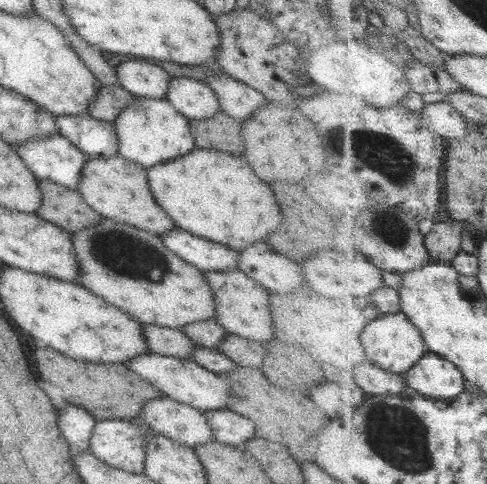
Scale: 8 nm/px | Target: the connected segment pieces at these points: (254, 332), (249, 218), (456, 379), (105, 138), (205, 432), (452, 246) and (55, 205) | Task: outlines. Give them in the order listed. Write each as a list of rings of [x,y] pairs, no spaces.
[[[238,268],[233,271],[207,271],[203,273],[214,298],[213,319],[227,333],[259,342],[273,338],[270,302],[268,301],[269,292]]]
[[[195,148],[189,154],[177,156],[161,164],[154,164],[145,171],[155,204],[169,215],[175,227],[199,238],[221,242],[230,249],[239,251],[239,248],[257,242],[265,234],[273,232],[281,222],[281,214],[275,204],[271,188],[253,174],[253,170],[245,160],[231,156],[227,152]]]
[[[429,350],[405,377],[409,387],[437,400],[455,398],[467,386],[466,378],[458,365]]]
[[[86,114],[56,115],[54,121],[58,133],[89,159],[117,154],[117,135],[113,123],[95,120]]]
[[[165,395],[146,400],[139,417],[160,435],[193,448],[213,440],[203,413],[188,404],[177,402]]]
[[[449,222],[435,223],[425,236],[433,261],[450,263],[461,250],[461,233],[453,232]]]
[[[37,179],[36,183],[41,193],[41,202],[34,213],[43,220],[48,220],[69,233],[100,220],[100,214],[89,208],[75,189],[49,179]]]

